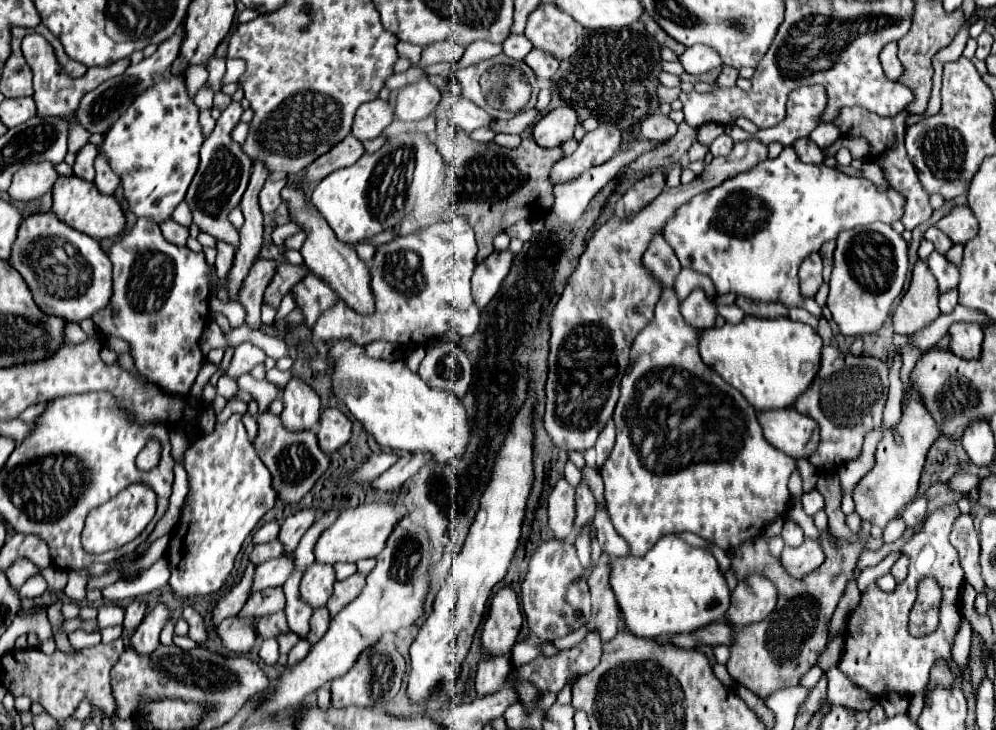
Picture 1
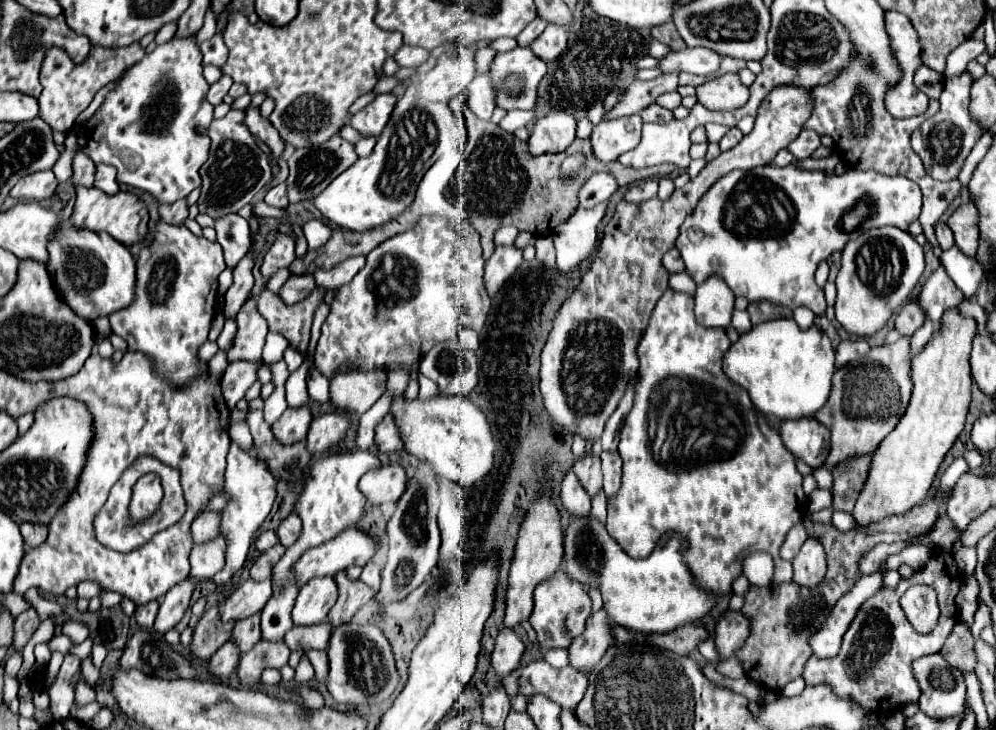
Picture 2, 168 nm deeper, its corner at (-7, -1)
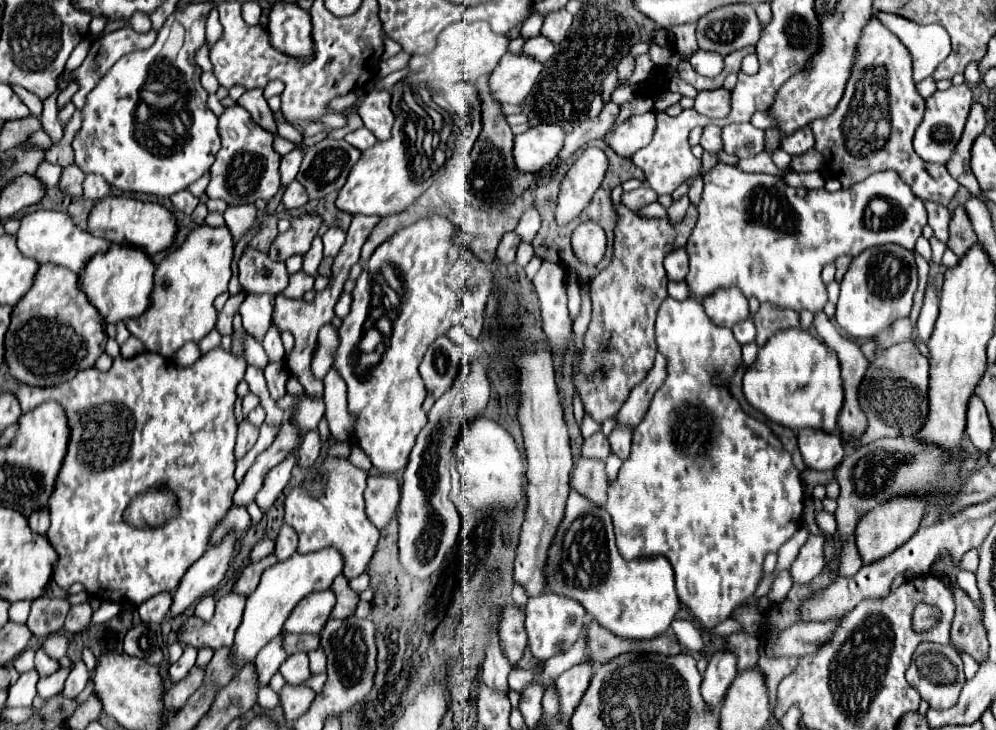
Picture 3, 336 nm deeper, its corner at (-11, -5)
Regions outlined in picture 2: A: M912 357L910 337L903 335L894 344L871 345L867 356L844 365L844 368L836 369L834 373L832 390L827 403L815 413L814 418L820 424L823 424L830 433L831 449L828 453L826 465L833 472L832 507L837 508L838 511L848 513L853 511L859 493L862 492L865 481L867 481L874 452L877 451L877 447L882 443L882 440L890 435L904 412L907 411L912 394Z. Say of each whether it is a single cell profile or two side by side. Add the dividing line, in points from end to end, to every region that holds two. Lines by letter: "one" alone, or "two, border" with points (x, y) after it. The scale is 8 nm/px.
A: two, border (873, 453), (853, 456), (837, 463), (831, 468)

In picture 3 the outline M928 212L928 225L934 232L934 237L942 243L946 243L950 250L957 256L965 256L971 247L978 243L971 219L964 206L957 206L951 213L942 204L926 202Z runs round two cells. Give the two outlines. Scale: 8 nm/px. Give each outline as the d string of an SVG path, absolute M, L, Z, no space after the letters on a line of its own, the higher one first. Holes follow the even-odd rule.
M926 202L925 208L928 212L928 225L934 232L934 237L942 243L949 241L949 224L952 217L951 211L942 204Z
M957 206L952 212L949 224L949 241L946 245L953 250L957 256L965 256L971 247L978 243L978 236L975 235L971 219L964 206Z

